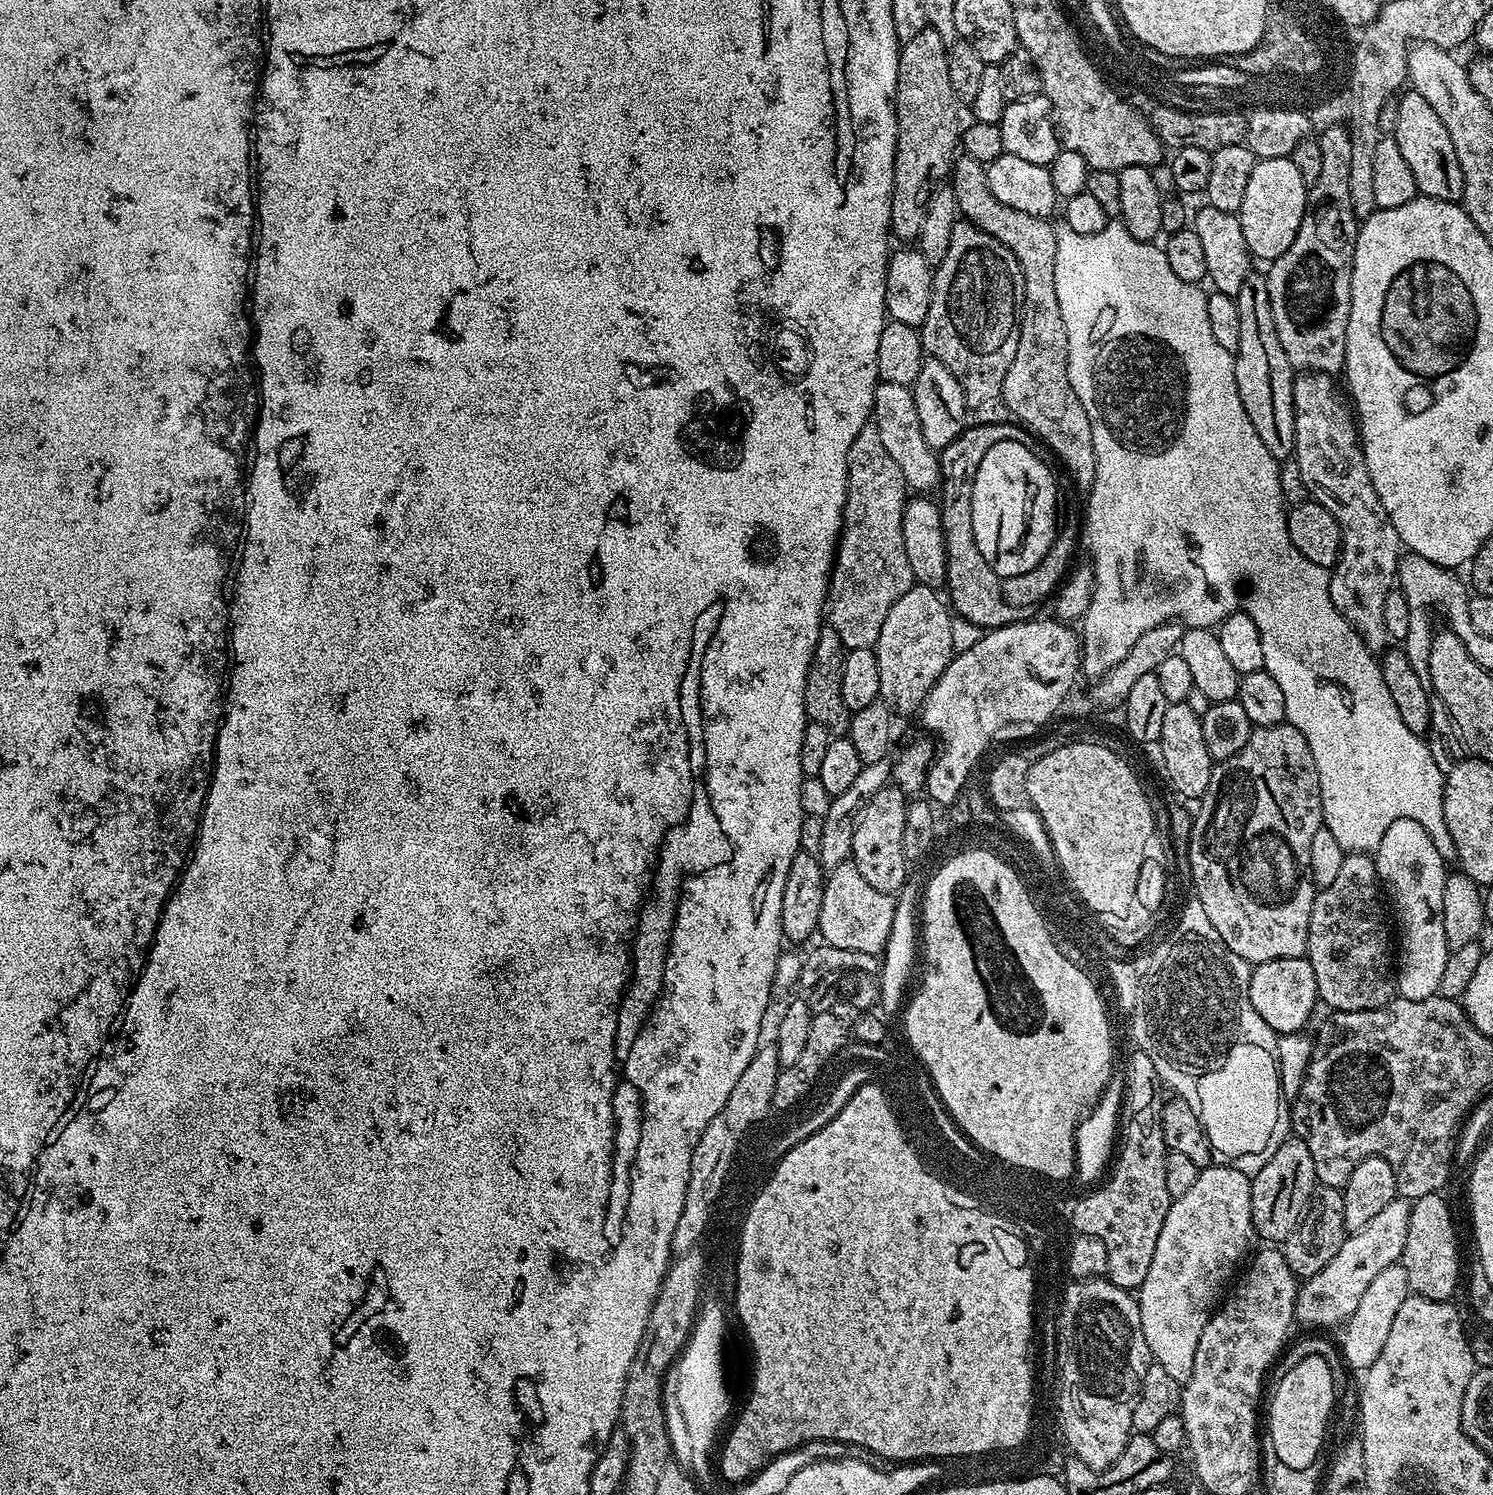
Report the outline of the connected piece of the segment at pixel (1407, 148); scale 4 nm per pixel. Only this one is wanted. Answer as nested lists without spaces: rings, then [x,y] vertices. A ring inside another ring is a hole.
[[[1411,90],[1405,91],[1395,101],[1395,105],[1398,110],[1398,122],[1394,135],[1402,150],[1402,158],[1406,158],[1410,170],[1414,170],[1417,193],[1421,197],[1459,201],[1464,194],[1462,166],[1458,166],[1458,154],[1454,154],[1454,142],[1450,142],[1450,134],[1446,126],[1442,126],[1442,118],[1434,114],[1430,102],[1426,102],[1422,94]]]

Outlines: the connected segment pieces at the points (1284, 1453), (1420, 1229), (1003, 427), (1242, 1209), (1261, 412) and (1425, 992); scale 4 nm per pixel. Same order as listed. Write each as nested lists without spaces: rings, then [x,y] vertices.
[[[1313,1358],[1310,1362],[1298,1365],[1296,1372],[1288,1375],[1288,1380],[1280,1383],[1277,1392],[1271,1393],[1268,1404],[1268,1436],[1272,1439],[1271,1452],[1286,1466],[1302,1470],[1317,1463],[1316,1455],[1324,1444],[1324,1431],[1336,1404],[1336,1384],[1332,1381],[1333,1365],[1320,1364]]]
[[[1440,1192],[1434,1194],[1426,1194],[1426,1198],[1418,1198],[1417,1200],[1411,1201],[1412,1213],[1410,1214],[1410,1230],[1406,1230],[1406,1246],[1404,1247],[1404,1255],[1402,1257],[1402,1263],[1406,1270],[1406,1278],[1408,1279],[1409,1289],[1415,1295],[1421,1296],[1422,1298],[1430,1298],[1431,1300],[1439,1300],[1441,1302],[1448,1302],[1453,1299],[1452,1295],[1456,1292],[1456,1287],[1461,1287],[1462,1278],[1460,1282],[1460,1244],[1456,1241],[1456,1224],[1452,1221],[1452,1212],[1448,1209],[1448,1204],[1443,1200],[1443,1195]]]
[[[1016,422],[1012,424],[986,424],[967,425],[964,432],[954,438],[954,442],[939,451],[940,457],[940,486],[938,503],[940,505],[940,517],[942,518],[942,534],[948,533],[948,528],[952,528],[952,520],[968,520],[968,484],[974,484],[974,477],[978,472],[979,463],[983,456],[998,442],[1016,441],[1023,444],[1026,450],[1030,450],[1036,458],[1049,461],[1051,452],[1048,447],[1041,443],[1032,432],[1023,425]]]
[[[1236,1166],[1224,1167],[1228,1168],[1202,1168],[1198,1182],[1194,1182],[1194,1186],[1190,1186],[1182,1198],[1173,1200],[1166,1214],[1166,1222],[1162,1222],[1162,1234],[1158,1234],[1158,1246],[1154,1249],[1154,1259],[1150,1261],[1146,1282],[1142,1282],[1138,1289],[1142,1334],[1146,1334],[1146,1346],[1153,1361],[1162,1366],[1170,1378],[1181,1382],[1190,1378],[1194,1350],[1198,1350],[1198,1338],[1202,1338],[1206,1322],[1217,1311],[1230,1281],[1245,1263],[1249,1255],[1248,1247],[1256,1236],[1256,1228],[1252,1224],[1252,1182],[1249,1173],[1239,1172]]]
[[[1250,274],[1246,282],[1242,282],[1242,290],[1238,290],[1234,298],[1242,318],[1242,338],[1234,354],[1238,398],[1242,398],[1246,418],[1250,418],[1250,426],[1258,430],[1258,438],[1262,438],[1266,450],[1270,450],[1270,454],[1277,462],[1291,461],[1296,450],[1294,446],[1294,398],[1292,397],[1294,369],[1292,363],[1286,358],[1286,350],[1282,350],[1282,342],[1278,342],[1278,330],[1274,330],[1274,314],[1270,310],[1268,281],[1263,275],[1256,275]]]
[[[1410,818],[1390,822],[1386,834],[1382,834],[1382,842],[1374,849],[1374,859],[1376,879],[1386,893],[1395,931],[1396,928],[1400,931],[1398,959],[1394,964],[1396,991],[1405,1000],[1435,996],[1440,991],[1450,951],[1442,926],[1442,894],[1450,875],[1449,869],[1444,869],[1446,862],[1438,854],[1430,834]]]

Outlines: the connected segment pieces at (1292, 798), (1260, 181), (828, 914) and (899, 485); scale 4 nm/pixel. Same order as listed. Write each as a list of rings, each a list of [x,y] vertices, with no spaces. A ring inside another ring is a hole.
[[[1287,722],[1278,726],[1266,726],[1265,728],[1253,728],[1246,746],[1234,754],[1234,758],[1226,758],[1213,763],[1210,774],[1210,786],[1206,786],[1204,795],[1198,801],[1192,822],[1192,833],[1190,834],[1190,870],[1192,871],[1190,883],[1196,887],[1195,899],[1202,902],[1202,910],[1206,910],[1206,918],[1210,918],[1210,923],[1214,925],[1214,930],[1218,930],[1218,938],[1226,942],[1238,958],[1247,960],[1249,964],[1255,966],[1262,962],[1270,962],[1278,958],[1294,958],[1304,956],[1308,950],[1308,931],[1310,930],[1310,910],[1318,891],[1312,883],[1312,871],[1310,870],[1310,842],[1314,839],[1314,834],[1324,822],[1322,814],[1322,794],[1318,786],[1318,770],[1314,766],[1314,754],[1310,754],[1310,742],[1298,731],[1295,726]],[[1246,866],[1252,866],[1252,884],[1246,878]]]
[[[1291,158],[1257,159],[1238,213],[1246,246],[1257,261],[1271,262],[1278,259],[1290,246],[1290,242],[1294,242],[1304,217],[1308,190],[1309,185],[1302,182],[1302,174],[1298,174]]]
[[[851,862],[840,864],[827,873],[824,881],[818,936],[823,943],[838,946],[838,950],[858,950],[861,954],[880,956],[888,945],[895,913],[896,900],[889,893],[874,890]]]
[[[875,422],[864,424],[850,446],[844,527],[836,546],[828,599],[824,602],[827,627],[842,638],[845,649],[875,649],[890,606],[916,583],[902,543],[902,518],[909,496],[910,489],[902,478],[902,470],[898,470],[898,462],[882,446],[878,426]]]

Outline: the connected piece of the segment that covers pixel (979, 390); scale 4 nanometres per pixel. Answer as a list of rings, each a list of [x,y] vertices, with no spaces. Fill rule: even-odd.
[[[957,220],[946,258],[935,265],[930,310],[918,331],[925,353],[958,378],[969,409],[1001,399],[1006,370],[1018,350],[1023,305],[1024,279],[1018,258],[986,230],[978,230],[969,220]]]

